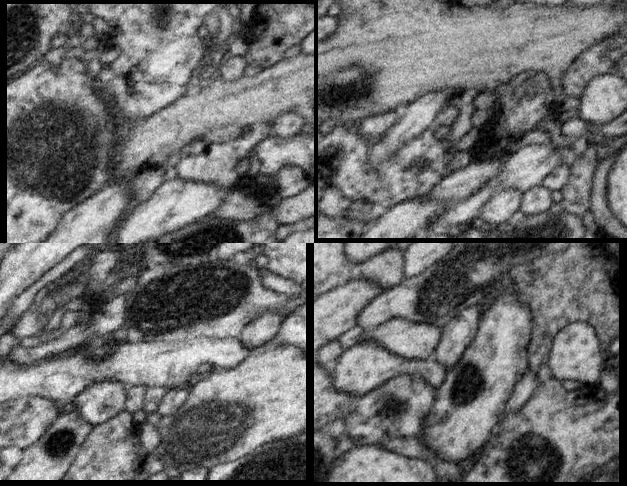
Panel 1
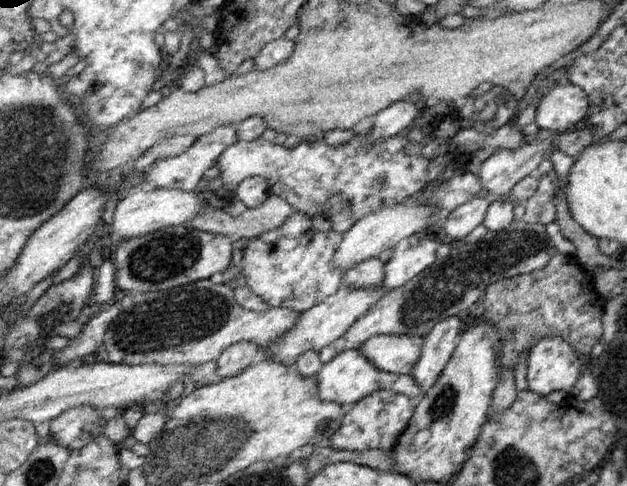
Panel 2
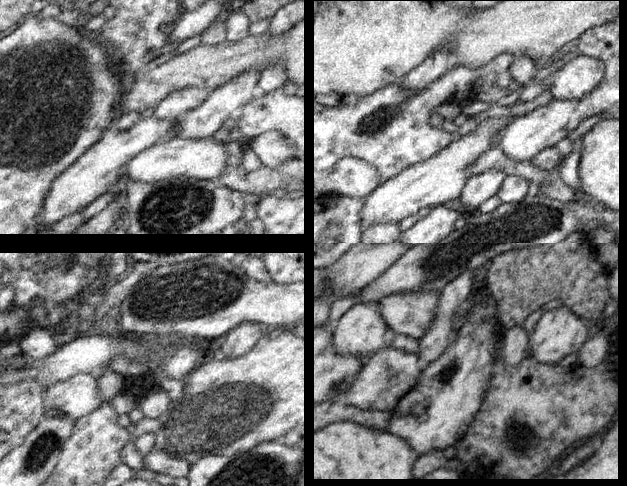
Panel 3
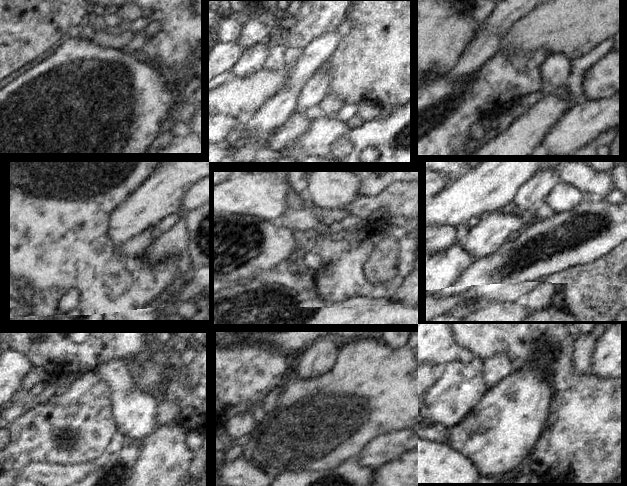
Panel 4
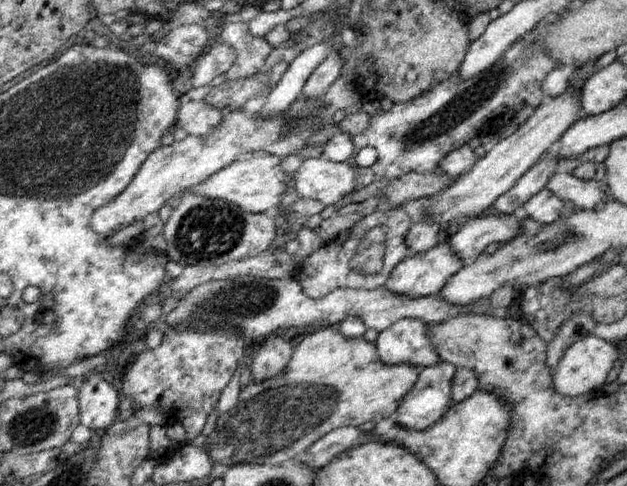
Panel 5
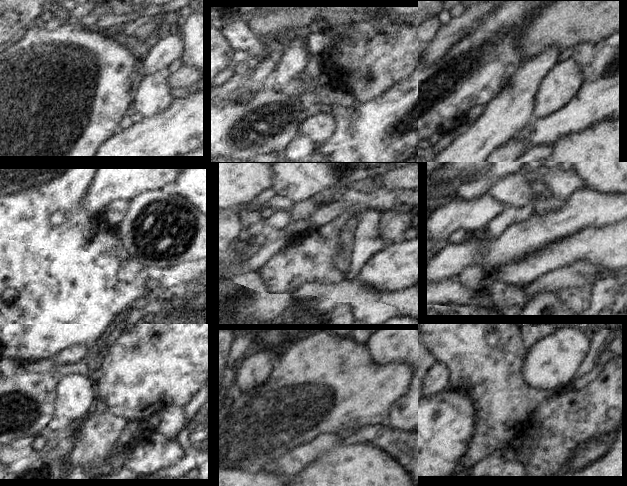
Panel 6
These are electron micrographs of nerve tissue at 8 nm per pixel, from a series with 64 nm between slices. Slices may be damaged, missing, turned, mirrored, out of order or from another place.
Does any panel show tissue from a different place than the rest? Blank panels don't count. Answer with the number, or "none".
none

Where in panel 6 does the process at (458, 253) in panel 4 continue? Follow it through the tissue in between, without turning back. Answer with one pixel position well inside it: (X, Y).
(401, 266)

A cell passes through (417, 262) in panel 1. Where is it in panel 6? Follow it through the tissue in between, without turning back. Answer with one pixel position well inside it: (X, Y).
(474, 216)

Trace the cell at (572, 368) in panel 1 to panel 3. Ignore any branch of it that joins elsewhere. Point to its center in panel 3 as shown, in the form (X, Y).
(558, 334)

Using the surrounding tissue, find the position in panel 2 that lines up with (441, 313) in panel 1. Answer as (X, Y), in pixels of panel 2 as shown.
(419, 327)

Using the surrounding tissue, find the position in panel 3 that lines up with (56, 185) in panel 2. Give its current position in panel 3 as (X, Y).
(70, 135)

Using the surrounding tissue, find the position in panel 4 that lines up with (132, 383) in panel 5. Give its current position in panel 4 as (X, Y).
(165, 393)

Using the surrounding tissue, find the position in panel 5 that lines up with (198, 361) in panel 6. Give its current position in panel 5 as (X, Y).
(220, 371)

